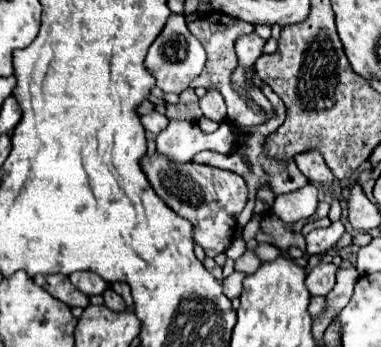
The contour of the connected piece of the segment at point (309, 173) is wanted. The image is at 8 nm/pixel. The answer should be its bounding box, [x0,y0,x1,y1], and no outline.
[295,150,333,184]

